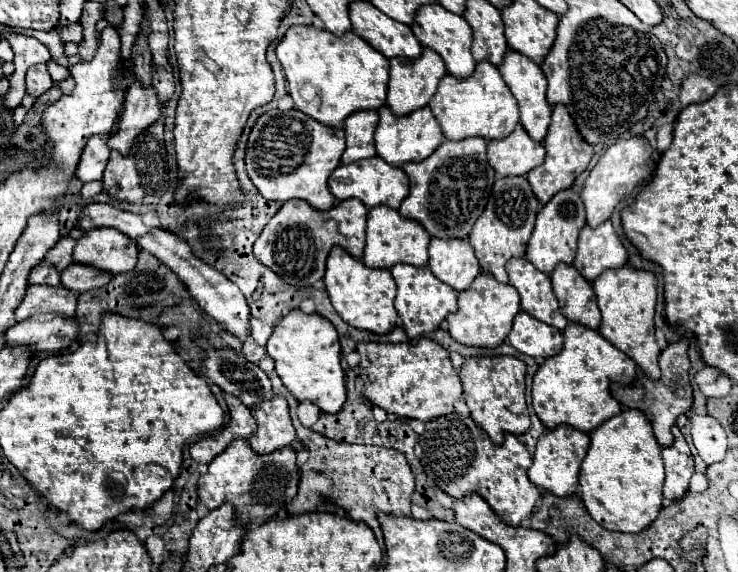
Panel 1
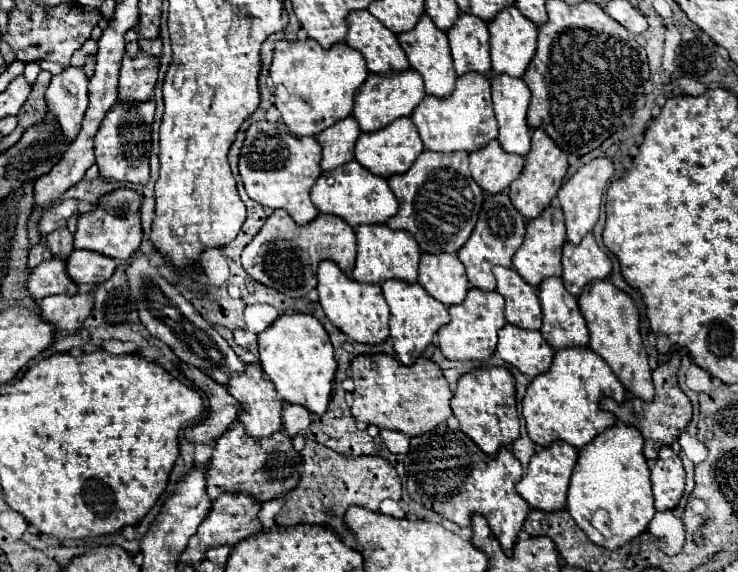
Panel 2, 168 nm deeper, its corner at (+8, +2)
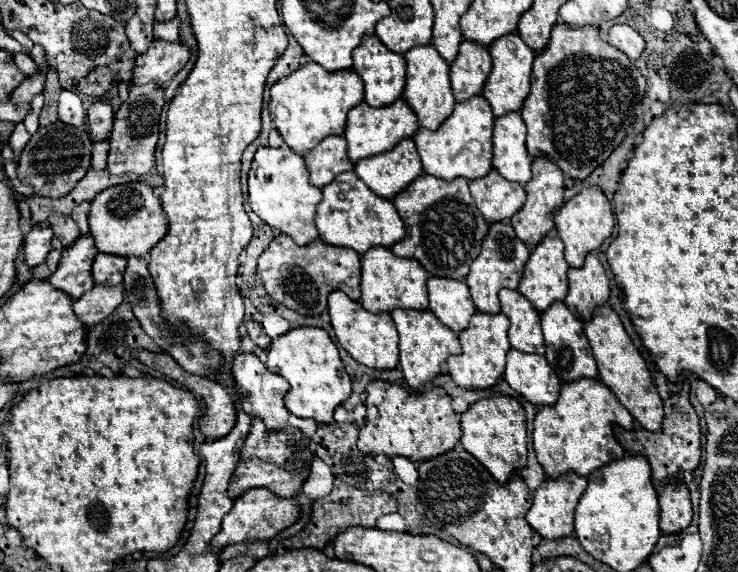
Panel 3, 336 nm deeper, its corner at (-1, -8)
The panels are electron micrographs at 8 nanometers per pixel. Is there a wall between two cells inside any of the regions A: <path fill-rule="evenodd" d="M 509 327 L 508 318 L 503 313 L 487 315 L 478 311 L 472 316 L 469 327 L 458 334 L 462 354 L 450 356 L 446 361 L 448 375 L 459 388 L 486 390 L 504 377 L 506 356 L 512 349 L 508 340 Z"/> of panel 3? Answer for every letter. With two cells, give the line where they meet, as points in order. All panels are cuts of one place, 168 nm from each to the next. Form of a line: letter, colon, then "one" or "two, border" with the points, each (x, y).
A: one

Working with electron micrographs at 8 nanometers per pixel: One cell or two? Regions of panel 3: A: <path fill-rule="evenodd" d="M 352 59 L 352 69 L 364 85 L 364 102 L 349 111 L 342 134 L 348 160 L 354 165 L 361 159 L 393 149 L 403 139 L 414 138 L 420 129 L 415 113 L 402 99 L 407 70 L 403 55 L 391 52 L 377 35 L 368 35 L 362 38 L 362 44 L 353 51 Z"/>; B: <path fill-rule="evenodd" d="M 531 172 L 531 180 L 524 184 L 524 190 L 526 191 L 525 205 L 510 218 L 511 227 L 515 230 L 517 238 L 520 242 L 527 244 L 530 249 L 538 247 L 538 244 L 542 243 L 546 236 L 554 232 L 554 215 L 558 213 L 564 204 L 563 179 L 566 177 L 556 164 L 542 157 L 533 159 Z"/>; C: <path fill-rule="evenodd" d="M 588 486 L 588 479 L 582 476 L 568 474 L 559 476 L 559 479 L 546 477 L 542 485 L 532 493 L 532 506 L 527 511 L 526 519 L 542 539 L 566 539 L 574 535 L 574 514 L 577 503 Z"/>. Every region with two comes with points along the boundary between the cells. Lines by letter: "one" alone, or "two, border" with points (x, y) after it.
A: two, border (401, 99), (396, 99), (388, 106), (376, 108), (363, 102)
B: one
C: one

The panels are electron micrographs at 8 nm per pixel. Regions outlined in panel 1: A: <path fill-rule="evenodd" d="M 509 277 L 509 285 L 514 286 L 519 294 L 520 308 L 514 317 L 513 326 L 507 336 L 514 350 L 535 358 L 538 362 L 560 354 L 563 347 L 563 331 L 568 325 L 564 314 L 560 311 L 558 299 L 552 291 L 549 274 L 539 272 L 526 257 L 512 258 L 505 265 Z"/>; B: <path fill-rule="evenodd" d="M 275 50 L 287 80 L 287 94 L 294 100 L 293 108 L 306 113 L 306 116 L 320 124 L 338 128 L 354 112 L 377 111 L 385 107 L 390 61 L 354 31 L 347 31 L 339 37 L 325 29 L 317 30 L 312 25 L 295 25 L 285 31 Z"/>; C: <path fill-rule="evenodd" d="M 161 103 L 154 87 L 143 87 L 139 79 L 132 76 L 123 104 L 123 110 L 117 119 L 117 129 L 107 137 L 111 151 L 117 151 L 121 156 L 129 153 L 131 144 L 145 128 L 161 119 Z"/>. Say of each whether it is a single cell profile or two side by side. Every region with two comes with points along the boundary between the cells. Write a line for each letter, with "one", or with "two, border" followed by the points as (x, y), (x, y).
A: two, border (521, 311), (525, 311), (562, 331)
B: one
C: one

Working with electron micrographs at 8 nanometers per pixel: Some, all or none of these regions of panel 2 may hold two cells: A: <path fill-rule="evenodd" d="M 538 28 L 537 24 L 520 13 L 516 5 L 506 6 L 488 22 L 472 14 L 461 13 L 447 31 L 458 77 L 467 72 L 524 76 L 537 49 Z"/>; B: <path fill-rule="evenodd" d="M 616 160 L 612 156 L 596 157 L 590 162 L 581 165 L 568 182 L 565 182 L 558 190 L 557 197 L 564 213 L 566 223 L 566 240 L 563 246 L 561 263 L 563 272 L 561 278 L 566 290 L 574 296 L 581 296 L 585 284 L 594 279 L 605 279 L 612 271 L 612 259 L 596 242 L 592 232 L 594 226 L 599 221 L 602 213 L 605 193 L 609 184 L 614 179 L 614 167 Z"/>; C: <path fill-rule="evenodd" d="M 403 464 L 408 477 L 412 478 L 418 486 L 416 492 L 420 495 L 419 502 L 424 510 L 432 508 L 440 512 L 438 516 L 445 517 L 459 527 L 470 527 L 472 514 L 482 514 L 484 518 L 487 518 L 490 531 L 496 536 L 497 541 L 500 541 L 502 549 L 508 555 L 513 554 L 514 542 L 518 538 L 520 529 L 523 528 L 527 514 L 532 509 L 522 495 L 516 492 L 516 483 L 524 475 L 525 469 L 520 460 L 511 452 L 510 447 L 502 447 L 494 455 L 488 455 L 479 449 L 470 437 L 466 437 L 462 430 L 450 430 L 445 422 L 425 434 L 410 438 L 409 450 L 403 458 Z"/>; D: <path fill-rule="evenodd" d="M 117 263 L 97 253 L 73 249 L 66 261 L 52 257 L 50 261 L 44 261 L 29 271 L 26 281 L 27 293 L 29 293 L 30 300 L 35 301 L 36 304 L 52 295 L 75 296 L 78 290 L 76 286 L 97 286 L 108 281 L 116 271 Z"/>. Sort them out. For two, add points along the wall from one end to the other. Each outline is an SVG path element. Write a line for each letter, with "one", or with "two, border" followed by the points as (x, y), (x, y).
A: two, border (488, 22), (489, 47), (491, 72)
B: two, border (591, 231), (588, 231), (578, 243), (567, 241)
C: one
D: two, border (65, 261), (65, 272), (70, 280), (77, 285)

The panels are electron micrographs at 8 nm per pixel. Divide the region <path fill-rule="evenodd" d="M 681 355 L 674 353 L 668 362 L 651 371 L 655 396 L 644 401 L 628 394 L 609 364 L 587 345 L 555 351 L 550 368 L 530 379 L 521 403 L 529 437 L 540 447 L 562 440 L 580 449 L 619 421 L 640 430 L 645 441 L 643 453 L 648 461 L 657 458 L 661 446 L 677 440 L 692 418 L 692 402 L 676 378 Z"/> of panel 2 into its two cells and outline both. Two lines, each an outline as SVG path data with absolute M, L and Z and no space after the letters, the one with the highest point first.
M587 345L559 349L554 353L550 368L530 379L526 387L521 404L527 433L540 447L562 440L580 449L617 423L614 414L602 406L602 397L612 397L613 401L621 403L626 396L628 392L618 376L595 350Z
M680 352L674 353L668 362L651 371L655 396L650 401L641 400L631 394L628 394L621 403L613 401L612 397L601 399L604 409L612 412L617 421L640 430L645 441L643 453L648 461L658 457L661 446L670 445L677 440L685 432L692 418L692 402L687 393L681 390L676 378L681 364L681 355Z

